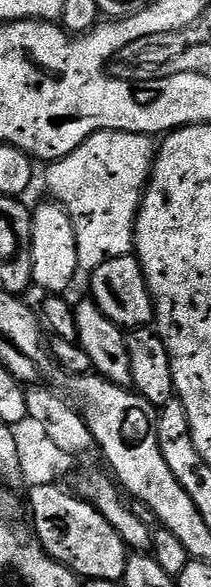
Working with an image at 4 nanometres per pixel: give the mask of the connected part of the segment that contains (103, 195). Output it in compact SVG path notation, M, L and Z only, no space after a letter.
M98 131L88 137L72 153L62 159L53 160L46 171L46 187L51 191L53 202L61 205L72 221L76 233L76 257L83 272L94 271L104 261L112 257L124 257L135 250L134 222L138 216L138 206L146 184L150 181L150 171L154 168L156 143L149 135L137 135L127 131Z

